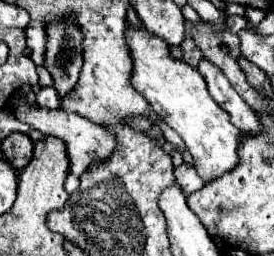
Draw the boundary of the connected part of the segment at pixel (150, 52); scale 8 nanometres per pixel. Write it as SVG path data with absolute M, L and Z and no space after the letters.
M127 23L125 39L133 57L131 85L147 99L151 109L181 135L187 151L195 159L199 177L207 183L231 171L239 163L237 147L241 133L231 125L229 113L223 111L209 95L203 75L185 61L173 59L169 45L145 29L133 29Z

